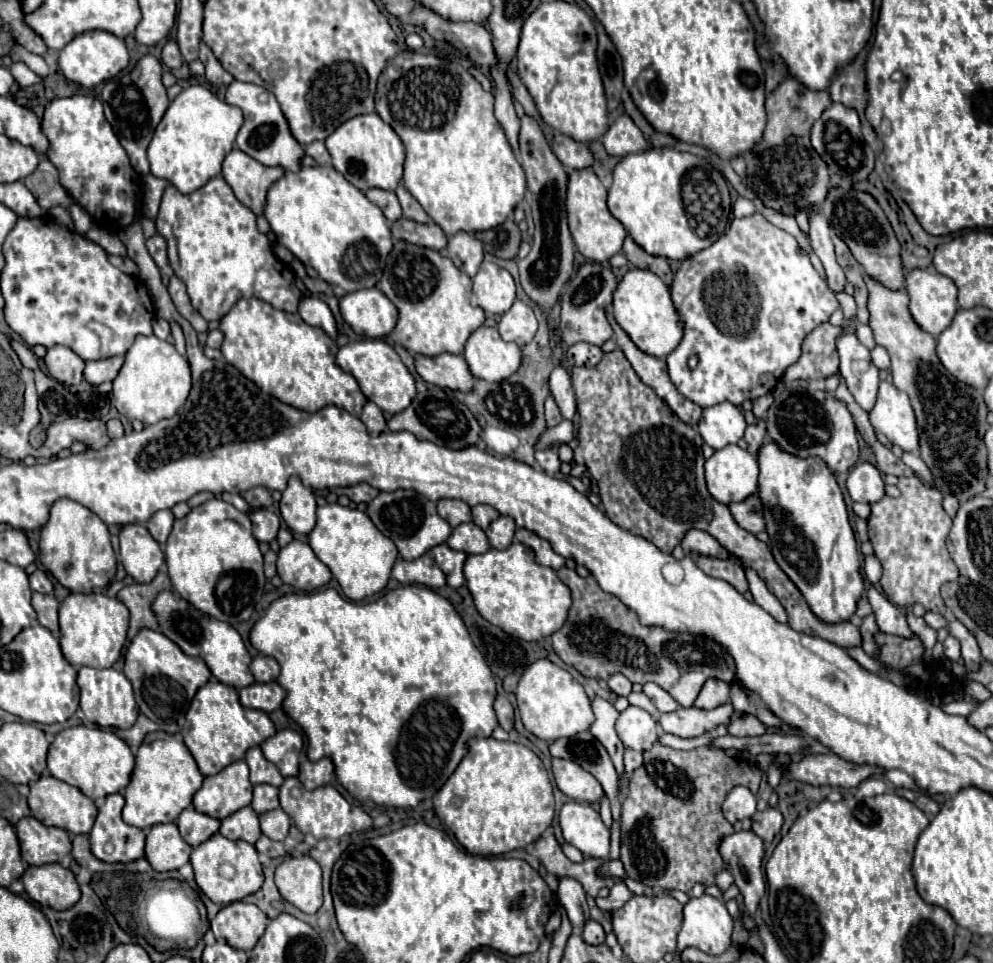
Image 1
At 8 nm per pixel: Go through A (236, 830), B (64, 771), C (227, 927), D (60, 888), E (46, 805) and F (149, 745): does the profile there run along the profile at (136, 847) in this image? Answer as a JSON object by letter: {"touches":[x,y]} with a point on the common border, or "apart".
{"A":"apart","B":{"touches":[111,794]},"C":"apart","D":"apart","E":{"touches":[95,819]},"F":{"touches":[123,817]}}

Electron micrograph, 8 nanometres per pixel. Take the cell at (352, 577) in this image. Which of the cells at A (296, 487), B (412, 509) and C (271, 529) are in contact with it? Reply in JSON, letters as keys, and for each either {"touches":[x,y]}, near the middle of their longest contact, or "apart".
{"A":{"touches":[316,521]},"B":{"touches":[383,534]},"C":"apart"}

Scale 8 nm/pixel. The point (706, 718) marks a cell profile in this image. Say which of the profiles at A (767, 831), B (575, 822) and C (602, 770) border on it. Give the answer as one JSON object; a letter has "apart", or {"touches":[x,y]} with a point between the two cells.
{"A":"apart","B":"apart","C":"apart"}

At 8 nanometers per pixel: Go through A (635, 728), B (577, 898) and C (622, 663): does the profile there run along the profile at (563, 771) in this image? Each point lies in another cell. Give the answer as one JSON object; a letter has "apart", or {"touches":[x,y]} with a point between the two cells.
{"A":"apart","B":"apart","C":"apart"}

